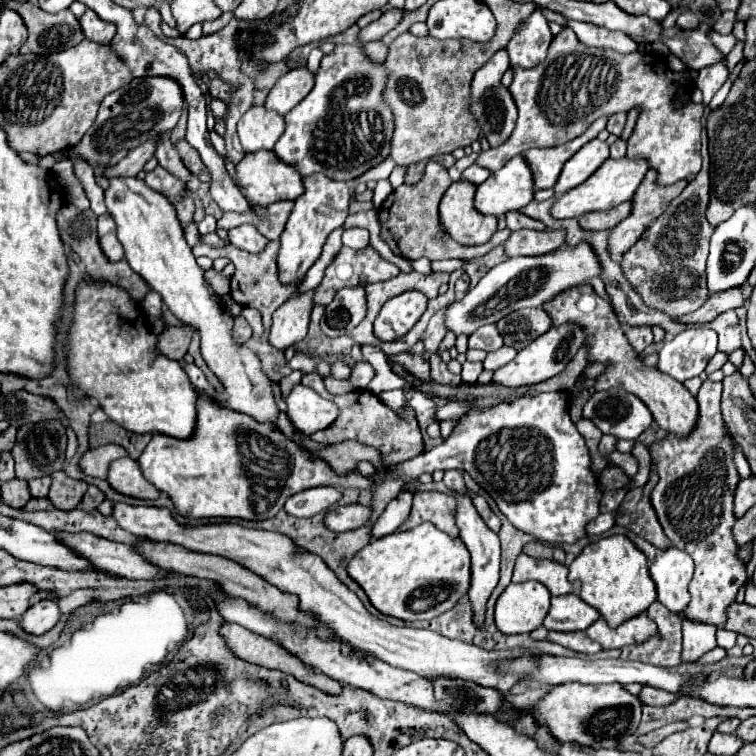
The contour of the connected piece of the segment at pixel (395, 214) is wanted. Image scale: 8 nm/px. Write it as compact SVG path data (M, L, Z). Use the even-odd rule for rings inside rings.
M436 164L432 170L424 172L424 178L418 184L402 184L382 202L382 208L378 210L380 226L382 226L380 238L390 246L390 250L394 254L410 258L410 260L418 260L422 256L426 256L430 260L444 260L444 258L470 260L470 258L480 258L480 256L488 254L492 248L496 248L498 244L508 240L508 236L510 236L508 228L498 230L490 238L490 242L486 242L482 246L460 246L446 232L442 232L440 222L438 222L438 204L450 184L452 184L452 180L450 180L446 168Z

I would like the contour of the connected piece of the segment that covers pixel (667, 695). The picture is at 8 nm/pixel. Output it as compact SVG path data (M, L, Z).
M644 686L640 692L640 700L644 704L652 704L652 706L668 706L678 698L680 696L674 696L674 692L662 692L662 690L650 688L650 686Z

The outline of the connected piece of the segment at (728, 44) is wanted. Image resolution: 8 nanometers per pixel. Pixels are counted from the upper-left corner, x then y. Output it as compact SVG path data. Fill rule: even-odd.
M710 30L710 40L714 40L714 46L716 46L722 54L728 54L728 52L734 48L734 44L736 44L734 34L722 36L722 34L718 34L716 30Z

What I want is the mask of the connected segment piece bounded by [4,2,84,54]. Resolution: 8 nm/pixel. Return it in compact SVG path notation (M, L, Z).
M6 2L4 8L18 10L28 28L28 40L20 48L20 54L62 52L84 40L84 32L78 24L78 18L70 10L48 14L32 2Z

